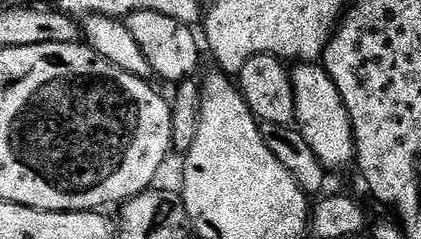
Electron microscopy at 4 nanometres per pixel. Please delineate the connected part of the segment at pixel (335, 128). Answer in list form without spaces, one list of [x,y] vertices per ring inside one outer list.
[[[298,62],[290,72],[290,81],[294,91],[294,119],[298,133],[308,142],[312,154],[320,160],[323,168],[346,168],[355,163],[354,131],[348,118],[348,110],[344,106],[344,98],[340,98],[340,90],[336,90],[336,82],[318,62]]]

